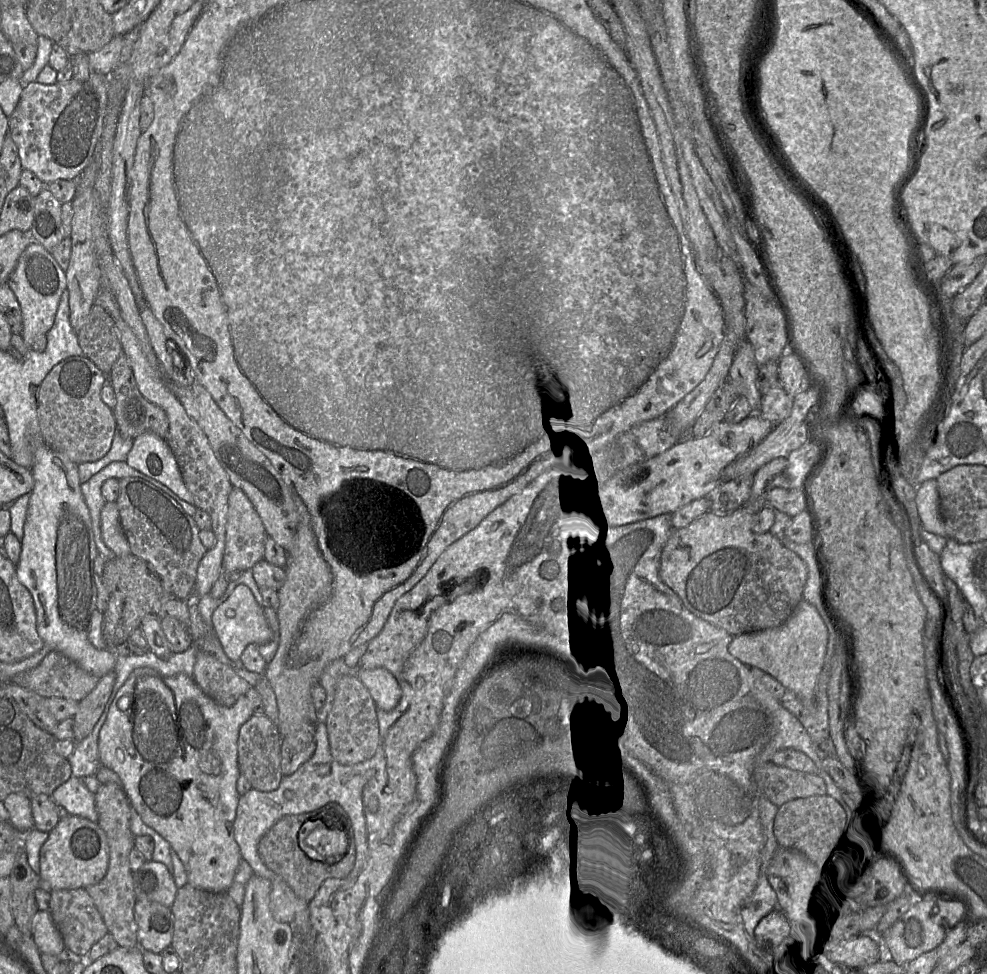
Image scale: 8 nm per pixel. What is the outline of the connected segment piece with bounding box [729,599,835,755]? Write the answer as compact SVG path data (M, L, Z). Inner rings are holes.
M803 599L782 625L733 637L730 653L742 663L758 668L779 681L786 688L783 707L802 723L811 740L824 754L835 755L830 739L828 698L824 697L824 710L817 710L815 697L815 685L824 664L828 639L827 628L816 608Z

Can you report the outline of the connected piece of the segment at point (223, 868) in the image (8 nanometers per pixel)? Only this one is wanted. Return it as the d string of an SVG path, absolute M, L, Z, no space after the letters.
M142 667L134 670L117 691L99 734L98 750L101 765L114 771L119 776L123 790L133 809L136 810L146 825L158 832L176 851L185 868L188 884L214 893L226 893L233 882L242 859L233 832L240 797L236 790L236 782L240 776L237 761L237 743L241 726L253 714L251 702L246 694L241 695L233 706L222 706L208 697L190 675L177 674L168 677L161 675L152 668Z

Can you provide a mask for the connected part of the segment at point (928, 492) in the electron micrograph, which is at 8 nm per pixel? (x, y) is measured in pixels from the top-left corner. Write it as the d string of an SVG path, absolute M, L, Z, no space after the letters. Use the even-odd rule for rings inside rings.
M936 479L923 481L917 488L916 505L923 528L927 532L947 538L945 524L940 512Z

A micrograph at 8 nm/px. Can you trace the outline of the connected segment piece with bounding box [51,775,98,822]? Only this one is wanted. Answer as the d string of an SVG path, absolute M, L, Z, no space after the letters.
M71 776L68 781L60 785L51 798L70 814L86 818L90 821L98 821L98 813L95 806L95 793L88 790L83 778Z

